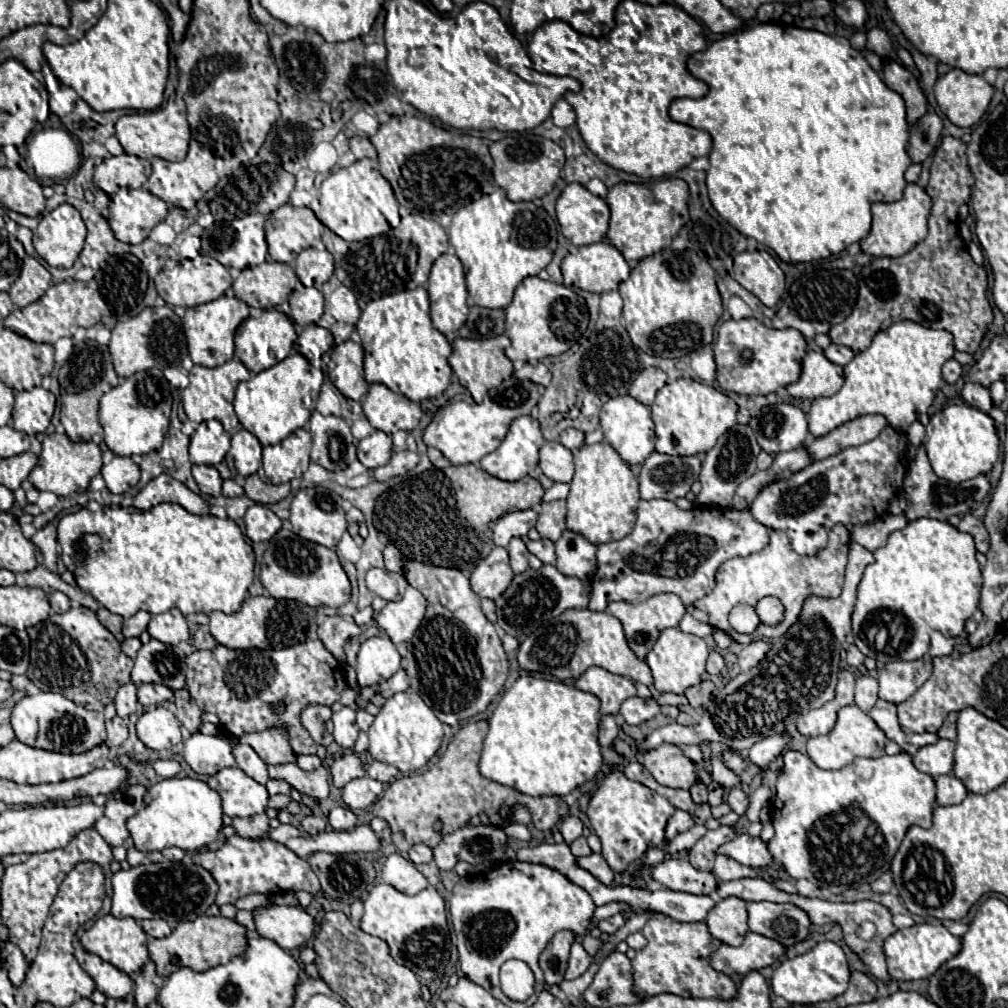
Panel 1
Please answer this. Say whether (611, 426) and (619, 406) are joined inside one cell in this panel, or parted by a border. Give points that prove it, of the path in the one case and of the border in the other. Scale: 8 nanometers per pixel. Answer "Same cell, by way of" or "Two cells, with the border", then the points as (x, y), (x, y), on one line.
Same cell, by way of (623, 419)

